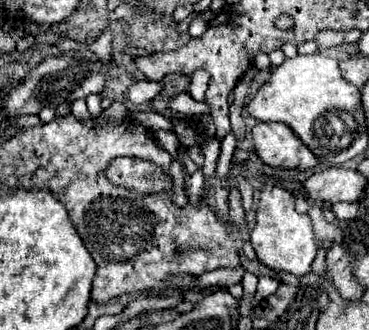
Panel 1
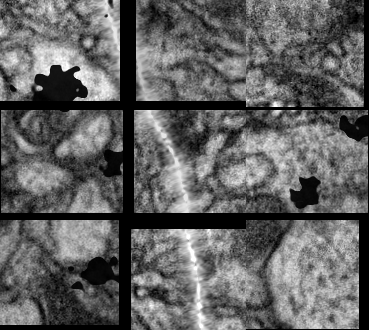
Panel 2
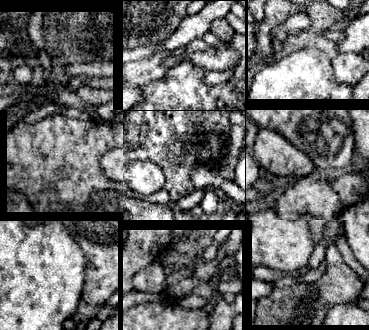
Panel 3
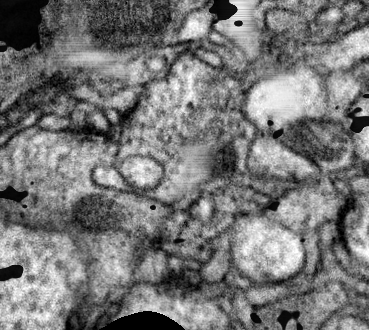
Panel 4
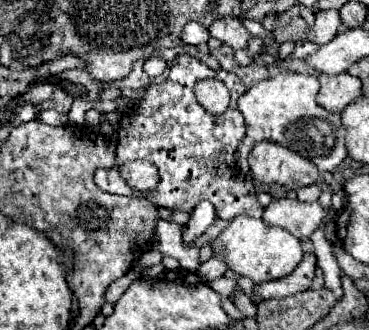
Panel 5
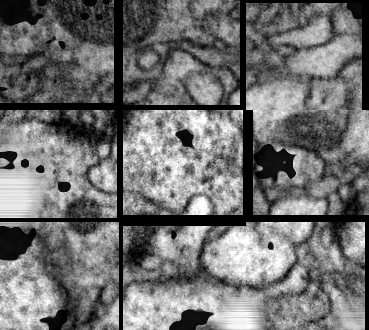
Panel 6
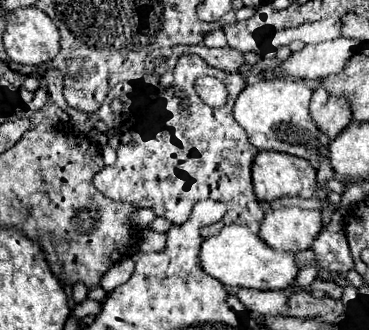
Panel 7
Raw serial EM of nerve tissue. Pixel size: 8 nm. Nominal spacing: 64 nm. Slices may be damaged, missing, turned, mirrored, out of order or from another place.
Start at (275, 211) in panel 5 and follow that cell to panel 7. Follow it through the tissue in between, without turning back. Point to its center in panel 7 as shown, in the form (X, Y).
(289, 229)

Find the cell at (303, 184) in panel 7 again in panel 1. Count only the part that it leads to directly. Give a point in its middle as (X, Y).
(276, 148)

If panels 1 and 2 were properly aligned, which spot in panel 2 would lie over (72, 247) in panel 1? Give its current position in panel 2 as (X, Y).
(284, 251)

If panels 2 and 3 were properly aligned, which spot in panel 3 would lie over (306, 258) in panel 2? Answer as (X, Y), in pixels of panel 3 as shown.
(48, 255)

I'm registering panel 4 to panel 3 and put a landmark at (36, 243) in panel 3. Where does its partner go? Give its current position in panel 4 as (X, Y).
(38, 241)

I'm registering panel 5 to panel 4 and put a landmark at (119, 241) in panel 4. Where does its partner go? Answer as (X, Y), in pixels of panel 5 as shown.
(119, 245)

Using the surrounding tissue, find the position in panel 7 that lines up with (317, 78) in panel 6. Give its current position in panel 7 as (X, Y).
(324, 76)

